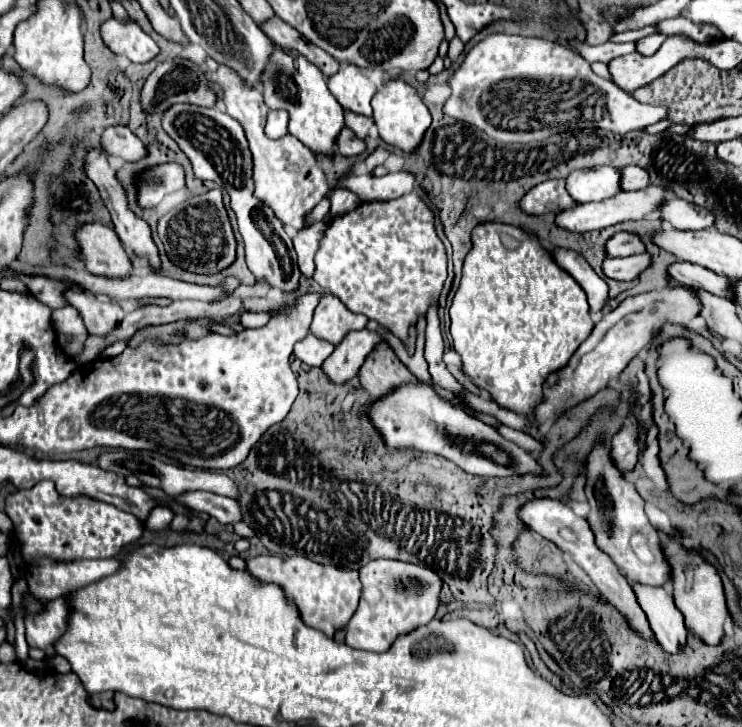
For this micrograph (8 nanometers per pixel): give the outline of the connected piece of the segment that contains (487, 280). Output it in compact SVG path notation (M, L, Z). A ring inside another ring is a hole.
M480 224L474 234L472 234L472 250L468 252L466 260L464 260L464 268L462 268L462 280L460 280L460 286L456 290L456 296L452 300L452 306L450 306L450 320L452 320L452 326L450 326L450 332L452 332L452 340L454 340L454 350L460 354L462 358L462 370L468 378L472 378L472 382L486 390L490 394L490 400L494 400L500 408L506 408L506 410L512 410L516 414L522 414L526 418L530 418L534 412L536 412L536 406L542 404L542 386L544 382L548 380L548 376L552 372L558 372L562 368L566 368L568 360L572 358L572 354L578 350L578 346L590 336L592 328L594 328L594 322L590 320L590 310L588 310L588 302L586 302L586 294L584 290L578 286L578 282L566 274L554 260L552 260L552 254L548 250L544 250L538 240L534 236L526 236L524 232L520 232L520 228L514 228L514 226L504 226L504 224Z

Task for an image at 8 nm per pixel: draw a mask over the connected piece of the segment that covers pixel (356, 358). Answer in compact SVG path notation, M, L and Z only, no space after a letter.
M364 328L360 332L350 332L334 348L332 356L322 364L322 368L324 368L324 372L328 372L328 378L332 382L342 384L344 380L350 380L358 374L366 356L382 342L386 342L386 338L368 328Z

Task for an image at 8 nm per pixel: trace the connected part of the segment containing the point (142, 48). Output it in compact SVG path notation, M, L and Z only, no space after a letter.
M112 16L100 26L100 36L114 54L122 54L136 64L150 62L160 54L156 42L134 20L118 20Z

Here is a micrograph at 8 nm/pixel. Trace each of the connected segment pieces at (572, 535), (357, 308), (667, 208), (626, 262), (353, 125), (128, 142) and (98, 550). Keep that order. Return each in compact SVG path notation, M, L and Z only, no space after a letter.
M540 498L540 500L532 500L532 502L524 504L522 510L520 510L520 516L522 516L522 520L530 526L530 530L534 530L534 532L538 532L540 536L544 536L546 540L554 542L558 548L568 550L568 552L574 556L574 560L584 568L584 572L592 578L592 582L594 582L594 586L598 588L600 596L602 596L604 600L608 600L612 606L616 606L618 612L622 612L622 614L628 618L628 622L632 624L632 628L634 628L642 638L654 640L654 632L652 632L652 628L650 628L650 624L648 624L648 620L646 620L646 614L640 610L640 604L638 604L638 600L636 600L636 594L634 594L632 586L624 580L624 576L620 574L620 570L616 568L616 564L612 564L610 556L604 554L604 552L596 546L596 542L594 542L594 532L590 530L588 522L586 522L584 518L576 516L570 506L566 506L566 504L558 502L558 500L550 500L550 498Z
M410 192L406 196L400 196L396 200L390 200L390 202L362 202L356 210L344 214L344 216L338 216L330 222L328 230L324 232L324 238L322 238L322 244L320 244L320 250L316 252L316 272L314 272L314 280L328 292L328 294L334 294L336 298L340 298L340 302L350 310L350 312L356 312L356 314L366 314L370 320L376 320L380 326L386 326L392 330L394 336L400 336L402 340L408 336L408 326L414 324L418 320L420 314L426 314L428 306L438 302L438 296L440 296L440 290L442 290L442 284L446 280L446 250L444 250L444 244L442 240L436 236L436 230L434 230L434 214L432 210L420 200L420 196L416 192Z
M666 198L666 202L660 204L660 220L678 230L702 230L714 226L714 216L706 208L680 198Z
M636 254L636 256L628 256L628 258L604 258L602 272L606 278L624 282L624 280L638 278L638 274L648 266L650 266L648 254Z
M346 112L346 126L358 136L358 138L366 138L370 128L372 128L372 118L364 118L360 114L354 114L354 112Z
M110 126L102 132L100 146L108 156L118 156L122 160L140 160L146 152L144 144L130 132L128 126Z
M42 480L30 490L10 494L6 498L6 514L14 524L14 536L22 544L24 560L40 556L60 562L78 558L114 558L142 536L142 522L138 522L136 516L90 498L58 496L50 480Z

